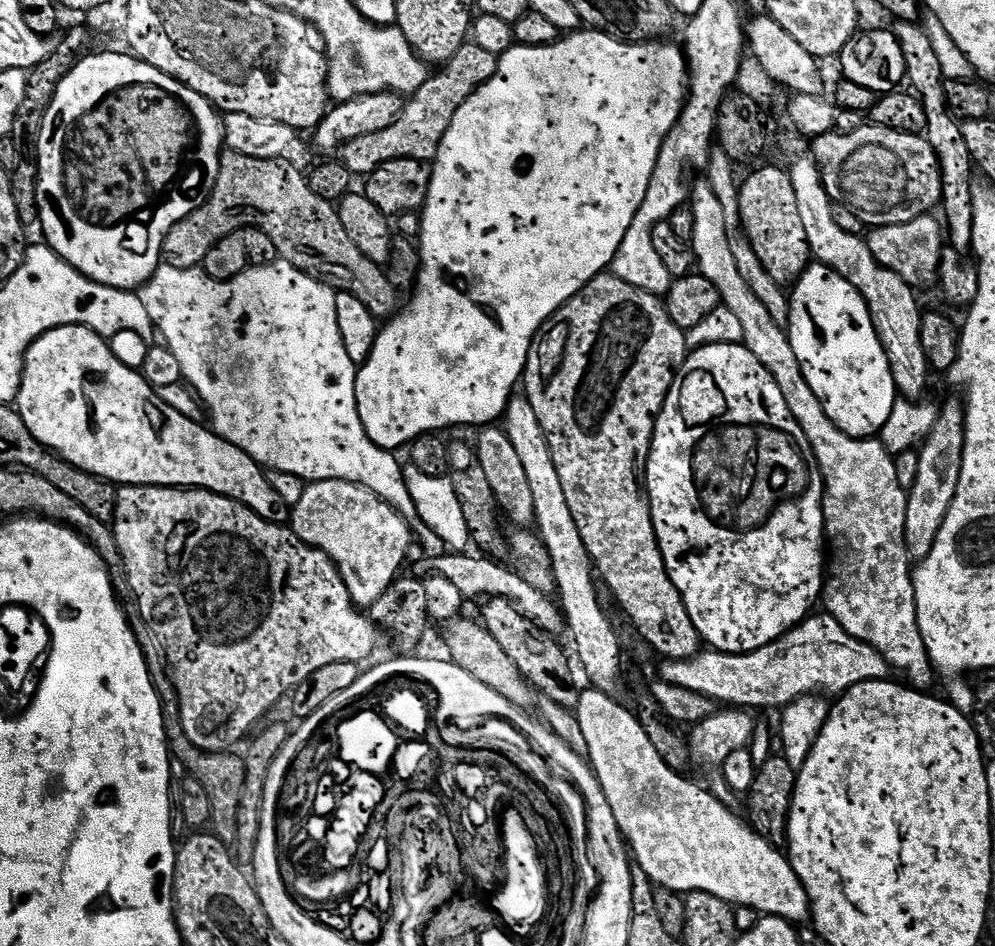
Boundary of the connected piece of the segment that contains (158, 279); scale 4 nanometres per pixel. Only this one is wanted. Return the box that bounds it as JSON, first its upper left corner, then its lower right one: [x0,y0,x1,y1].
[139,259,404,486]

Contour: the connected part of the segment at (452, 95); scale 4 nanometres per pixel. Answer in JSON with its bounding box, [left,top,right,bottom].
[339,42,497,178]

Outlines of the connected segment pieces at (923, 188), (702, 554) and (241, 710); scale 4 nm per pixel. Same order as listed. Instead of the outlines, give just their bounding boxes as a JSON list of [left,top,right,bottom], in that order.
[[814,122,942,229],[646,344,826,654],[110,484,378,752]]

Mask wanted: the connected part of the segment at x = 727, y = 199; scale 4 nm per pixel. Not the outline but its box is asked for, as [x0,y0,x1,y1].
[706,147,790,325]

